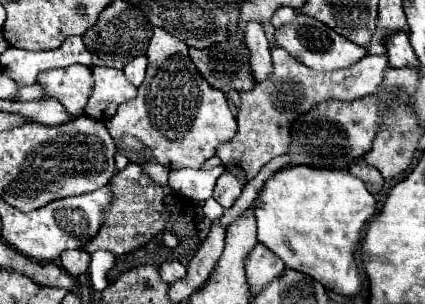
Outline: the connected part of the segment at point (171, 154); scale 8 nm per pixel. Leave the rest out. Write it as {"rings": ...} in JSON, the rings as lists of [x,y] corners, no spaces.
{"rings":[[[155,27],[147,49],[147,75],[139,85],[135,99],[119,105],[115,117],[105,125],[111,137],[133,135],[147,147],[147,155],[165,163],[167,169],[201,169],[211,159],[221,143],[227,143],[237,133],[235,115],[229,111],[227,99],[201,79],[197,67],[191,63],[187,45],[171,33]]]}

